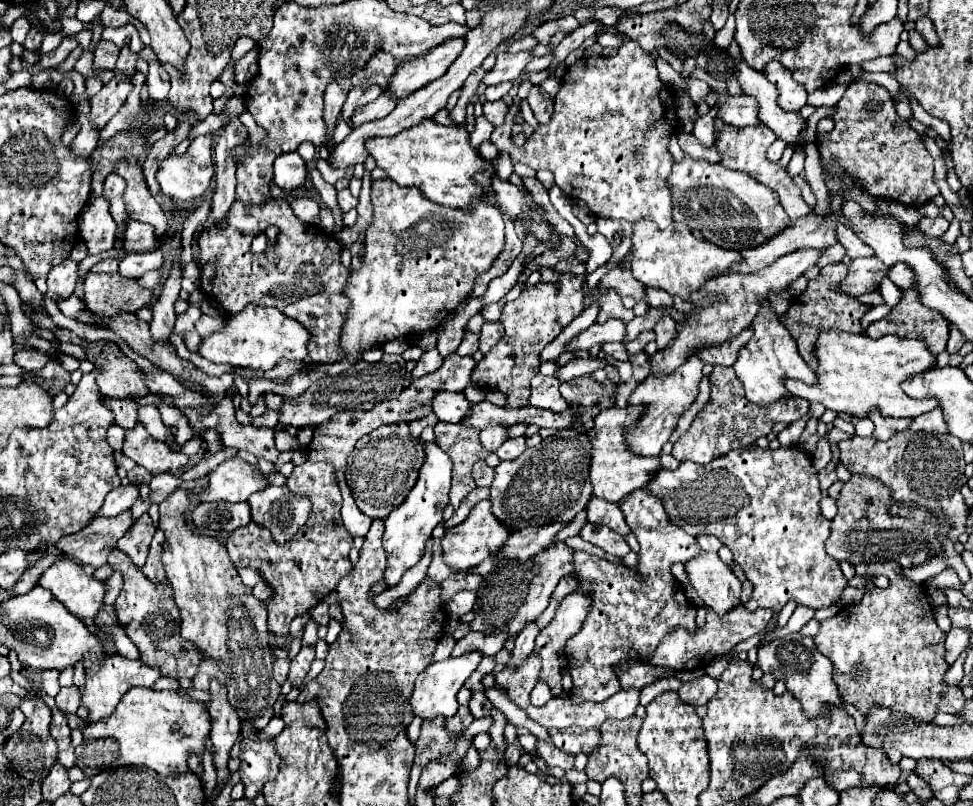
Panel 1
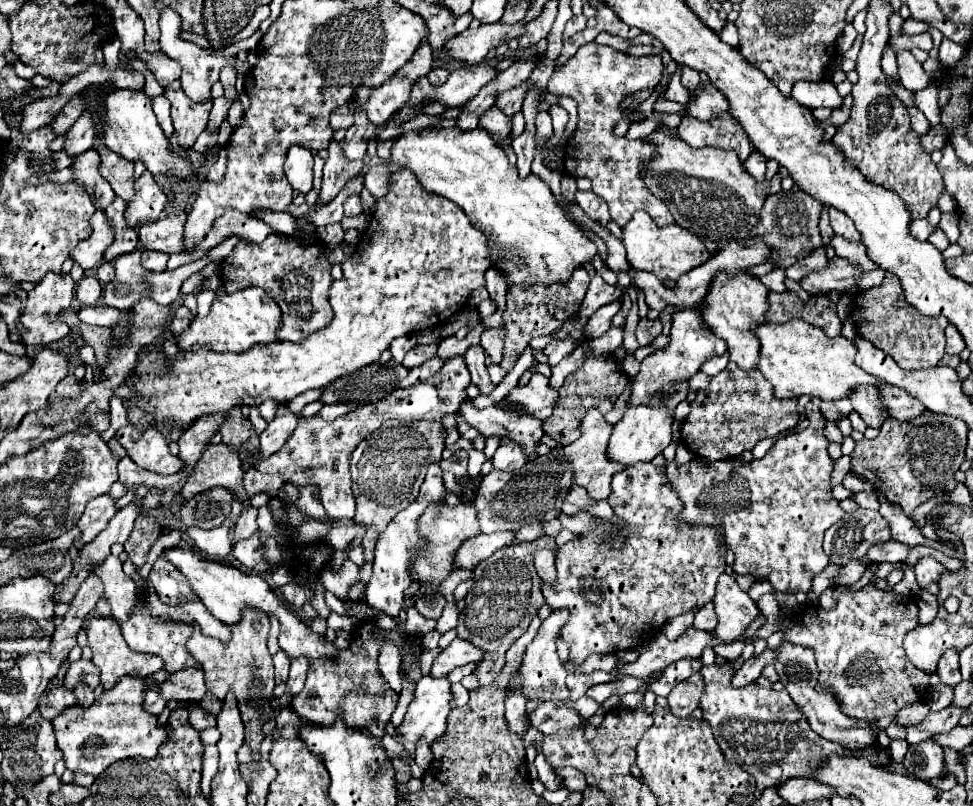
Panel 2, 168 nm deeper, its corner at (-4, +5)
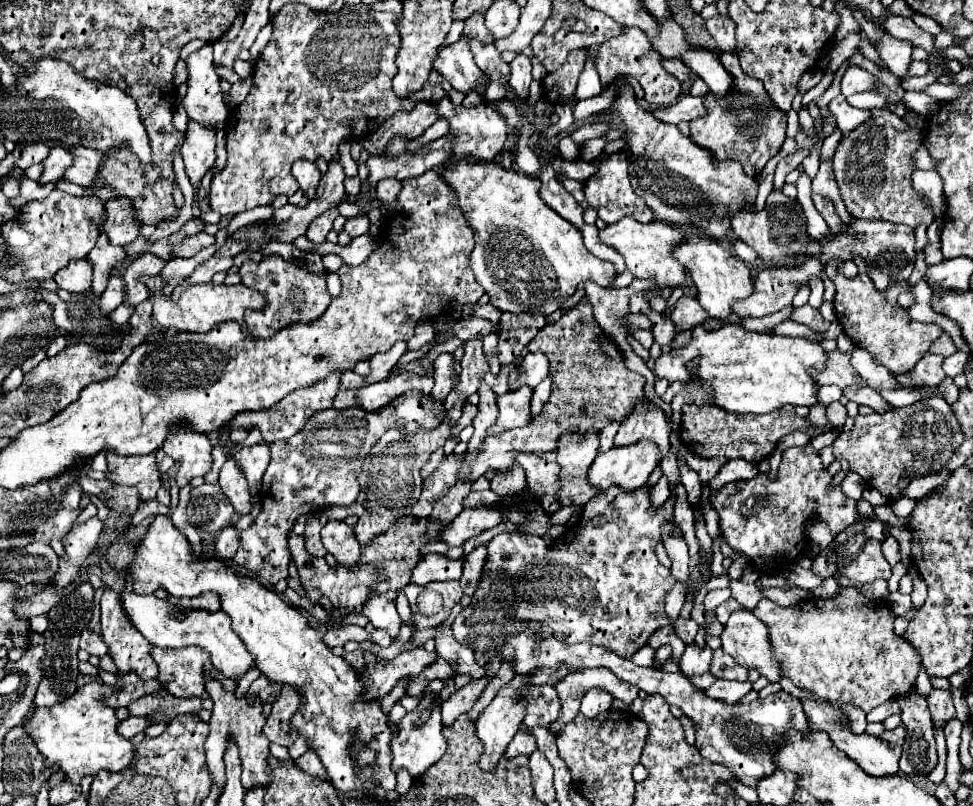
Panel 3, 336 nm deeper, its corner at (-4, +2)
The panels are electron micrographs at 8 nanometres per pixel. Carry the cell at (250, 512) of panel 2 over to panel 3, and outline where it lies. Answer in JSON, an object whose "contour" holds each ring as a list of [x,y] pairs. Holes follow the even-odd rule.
{"contour":[[[226,527],[220,531],[220,535],[216,537],[216,557],[218,559],[232,559],[232,555],[236,553],[236,549],[240,547],[240,531],[236,527]]]}

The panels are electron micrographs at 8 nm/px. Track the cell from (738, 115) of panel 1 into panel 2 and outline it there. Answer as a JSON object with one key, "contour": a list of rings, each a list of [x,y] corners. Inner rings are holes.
{"contour":[[[712,84],[700,86],[696,90],[694,102],[684,106],[684,112],[698,120],[710,120],[712,116],[718,116],[724,110],[728,110],[728,100],[724,100],[724,94],[716,90]]]}

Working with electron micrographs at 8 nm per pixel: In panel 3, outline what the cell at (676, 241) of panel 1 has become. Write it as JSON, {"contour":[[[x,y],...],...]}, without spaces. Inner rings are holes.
{"contour":[[[624,217],[614,225],[608,225],[604,231],[600,231],[600,241],[606,245],[612,245],[614,249],[618,249],[618,253],[624,257],[628,271],[638,277],[638,279],[656,279],[658,285],[674,285],[680,287],[686,281],[686,271],[684,267],[680,267],[680,263],[676,263],[676,259],[672,259],[672,247],[676,247],[676,243],[684,239],[684,235],[672,227],[666,225],[662,221],[652,221],[652,223],[640,223],[636,219]]]}

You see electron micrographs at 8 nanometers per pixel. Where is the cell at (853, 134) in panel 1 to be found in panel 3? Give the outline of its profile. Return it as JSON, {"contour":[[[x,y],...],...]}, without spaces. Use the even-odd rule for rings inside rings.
{"contour":[[[870,109],[870,113],[872,115],[866,123],[862,123],[860,127],[856,127],[854,131],[850,131],[840,139],[832,159],[836,183],[842,191],[842,199],[848,213],[854,215],[856,219],[884,219],[892,223],[904,223],[912,229],[916,229],[918,225],[930,225],[934,219],[934,211],[912,187],[912,173],[916,171],[914,153],[920,147],[924,135],[916,129],[912,131],[898,115],[894,115],[888,109]]]}

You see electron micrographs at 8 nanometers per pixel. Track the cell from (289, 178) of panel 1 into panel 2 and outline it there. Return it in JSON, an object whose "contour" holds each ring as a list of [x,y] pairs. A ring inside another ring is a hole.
{"contour":[[[292,146],[284,164],[284,172],[288,176],[288,182],[294,190],[300,190],[302,194],[312,190],[312,152],[300,146]]]}

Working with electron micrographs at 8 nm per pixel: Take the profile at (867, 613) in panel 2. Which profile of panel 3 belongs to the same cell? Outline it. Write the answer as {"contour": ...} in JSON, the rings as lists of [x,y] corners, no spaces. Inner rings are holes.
{"contour":[[[840,587],[838,593],[828,601],[810,597],[792,607],[778,607],[774,601],[762,599],[752,613],[768,625],[772,655],[776,655],[782,675],[788,677],[796,687],[810,691],[820,699],[840,705],[854,705],[864,713],[870,713],[880,703],[906,695],[916,683],[920,657],[912,645],[894,633],[896,615],[892,613],[890,605],[866,597],[858,587]]]}

